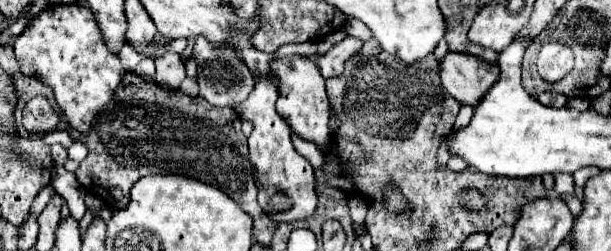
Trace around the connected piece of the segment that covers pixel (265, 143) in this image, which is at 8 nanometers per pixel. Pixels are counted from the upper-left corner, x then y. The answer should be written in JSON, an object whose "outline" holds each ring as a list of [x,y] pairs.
{"outline":[[[231,31],[230,36],[238,52],[242,55],[243,60],[248,68],[256,75],[256,87],[248,95],[246,101],[238,105],[238,115],[242,119],[252,121],[254,129],[252,135],[248,137],[248,149],[250,149],[250,163],[254,167],[254,177],[256,177],[256,187],[258,187],[258,203],[272,217],[276,223],[290,223],[296,219],[306,219],[310,213],[314,213],[318,205],[318,195],[314,191],[314,169],[312,165],[296,153],[292,139],[290,139],[290,127],[288,123],[278,115],[274,103],[278,99],[278,87],[272,82],[268,75],[270,61],[277,56],[286,57],[293,54],[304,55],[317,60],[317,43],[306,42],[303,44],[287,44],[281,46],[272,54],[258,51],[256,47],[246,39],[245,35],[237,31]]]}

